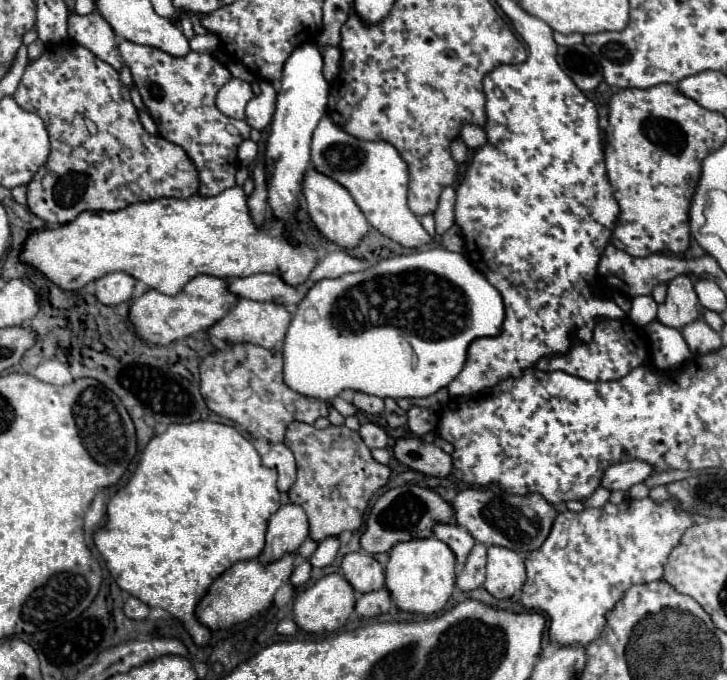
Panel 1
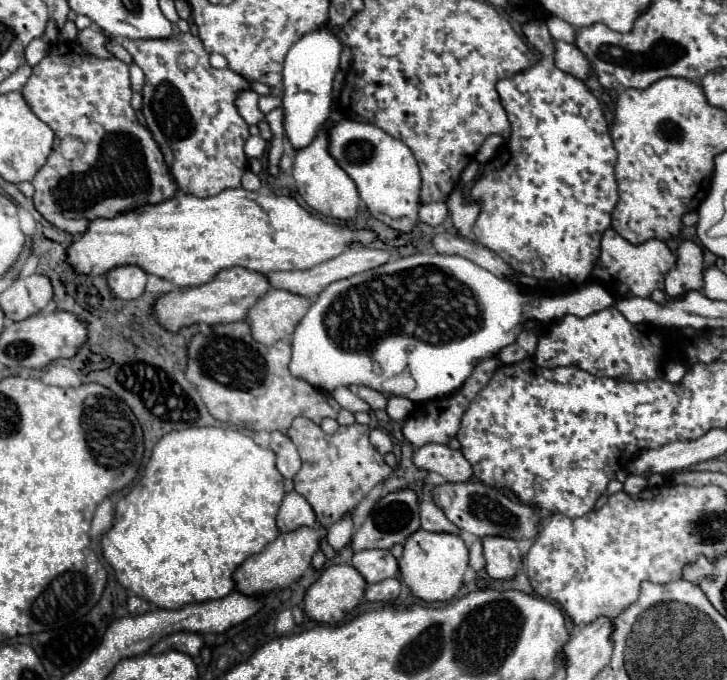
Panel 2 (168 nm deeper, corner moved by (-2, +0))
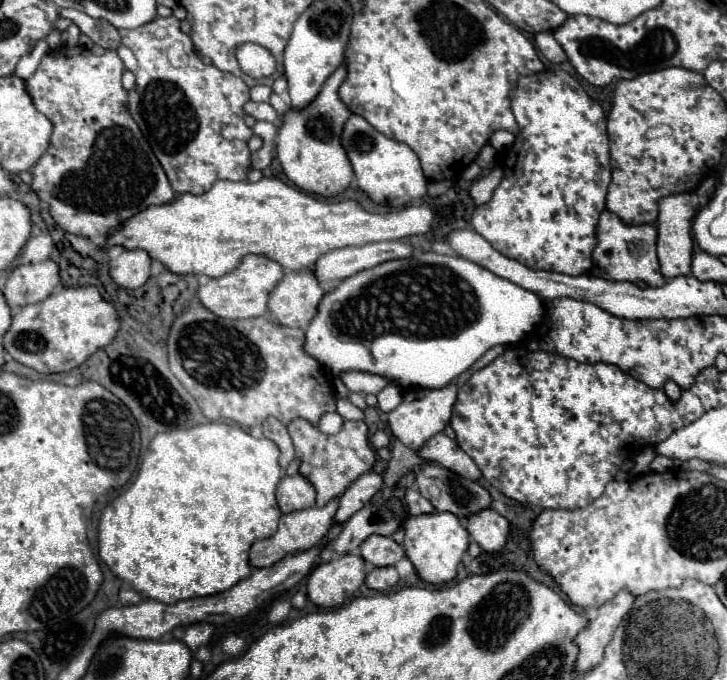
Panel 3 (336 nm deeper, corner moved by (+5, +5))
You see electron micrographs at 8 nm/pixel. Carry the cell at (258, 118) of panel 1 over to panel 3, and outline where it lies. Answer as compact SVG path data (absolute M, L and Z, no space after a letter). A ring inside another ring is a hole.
M257 121L253 131L255 131L255 135L259 135L263 139L265 145L275 145L275 135L277 135L275 125L271 125L267 121Z

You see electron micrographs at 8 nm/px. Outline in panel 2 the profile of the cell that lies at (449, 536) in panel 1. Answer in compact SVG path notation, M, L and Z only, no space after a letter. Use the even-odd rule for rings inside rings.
M434 502L420 504L420 518L422 518L422 528L428 532L460 534L460 530L456 530L456 526L452 526L452 522L448 522L446 514Z

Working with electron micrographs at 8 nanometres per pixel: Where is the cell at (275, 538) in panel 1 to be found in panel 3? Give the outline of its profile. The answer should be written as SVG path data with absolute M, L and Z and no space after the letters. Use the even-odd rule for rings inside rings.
M301 473L285 475L277 485L277 503L283 513L315 507L315 489Z

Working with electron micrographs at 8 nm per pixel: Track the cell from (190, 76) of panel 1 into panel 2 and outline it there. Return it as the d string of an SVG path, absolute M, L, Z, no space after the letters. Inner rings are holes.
M178 34L166 40L124 38L122 46L132 54L146 76L142 114L178 188L198 198L216 196L228 188L240 188L240 178L248 166L244 142L250 132L248 124L236 112L234 100L238 90L248 88L248 80L232 70L212 68L200 38L192 34Z

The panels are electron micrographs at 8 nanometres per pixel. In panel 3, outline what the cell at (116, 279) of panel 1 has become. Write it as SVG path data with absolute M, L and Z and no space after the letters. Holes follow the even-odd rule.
M123 251L117 259L109 261L109 275L119 287L137 289L145 285L151 275L151 257L147 251Z

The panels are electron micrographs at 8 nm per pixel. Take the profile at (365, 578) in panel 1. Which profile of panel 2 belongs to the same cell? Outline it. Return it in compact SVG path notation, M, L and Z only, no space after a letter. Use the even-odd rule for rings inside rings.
M362 550L352 556L352 566L362 574L366 584L382 582L398 574L398 562L388 550Z

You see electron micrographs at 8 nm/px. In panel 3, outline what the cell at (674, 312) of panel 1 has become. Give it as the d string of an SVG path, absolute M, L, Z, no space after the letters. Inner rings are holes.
M675 193L659 201L657 255L661 263L661 273L665 279L673 279L673 277L691 273L691 253L693 253L691 223L693 223L697 209L699 209L699 197L695 193Z

